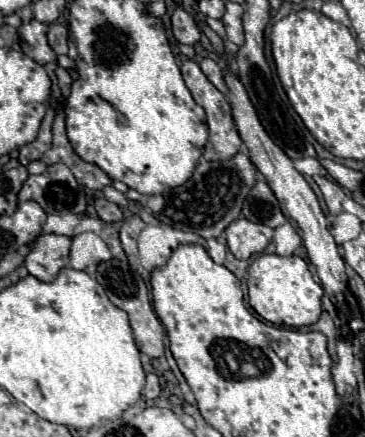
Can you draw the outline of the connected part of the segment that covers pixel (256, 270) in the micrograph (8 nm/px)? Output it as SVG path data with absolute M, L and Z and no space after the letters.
M261 254L249 266L249 304L251 308L275 326L309 326L315 324L323 312L321 296L323 286L315 282L309 266L299 256L279 256L279 254Z

